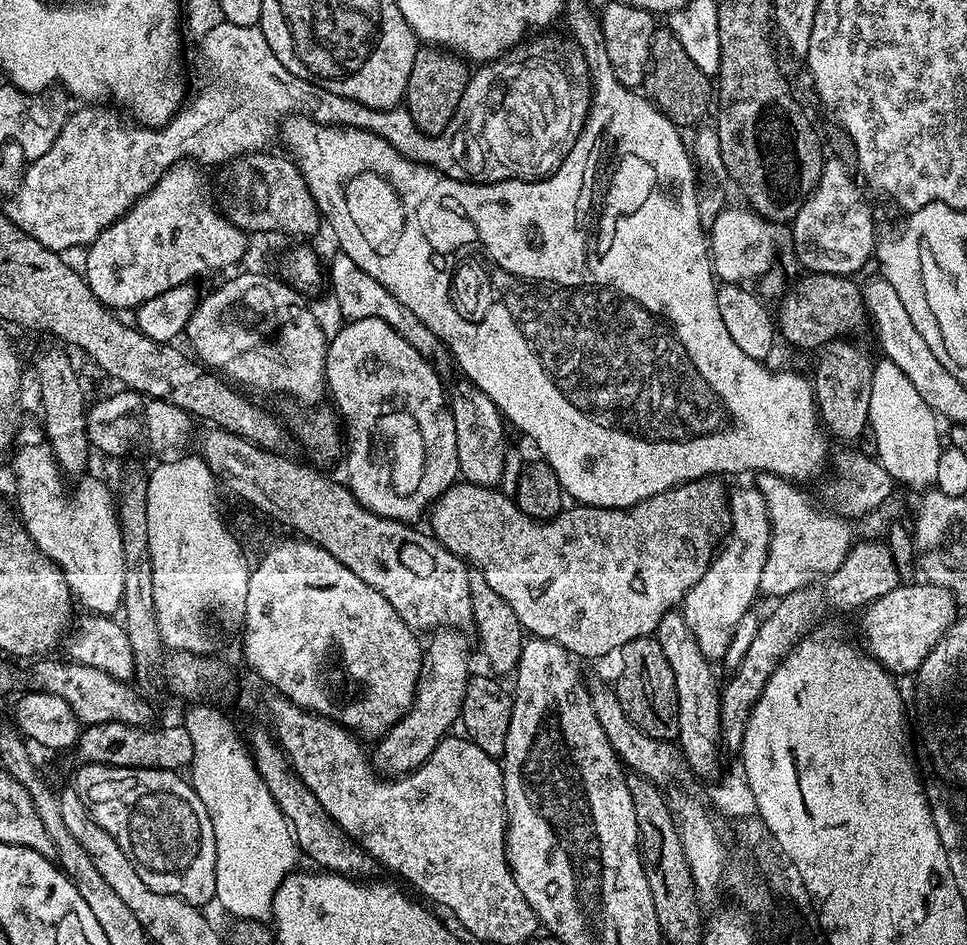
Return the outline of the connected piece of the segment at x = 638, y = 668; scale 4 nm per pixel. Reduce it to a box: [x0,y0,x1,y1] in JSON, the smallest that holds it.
[614,636,679,741]

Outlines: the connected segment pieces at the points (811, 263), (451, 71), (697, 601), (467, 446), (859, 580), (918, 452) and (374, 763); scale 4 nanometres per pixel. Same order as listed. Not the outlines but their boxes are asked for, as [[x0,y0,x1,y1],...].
[[791,158,878,277],[404,46,469,136],[682,486,771,662],[450,382,506,488],[720,542,900,749],[868,358,942,490],[370,634,470,778]]

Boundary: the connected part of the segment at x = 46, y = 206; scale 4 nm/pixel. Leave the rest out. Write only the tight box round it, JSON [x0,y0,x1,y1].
[3,106,188,254]

